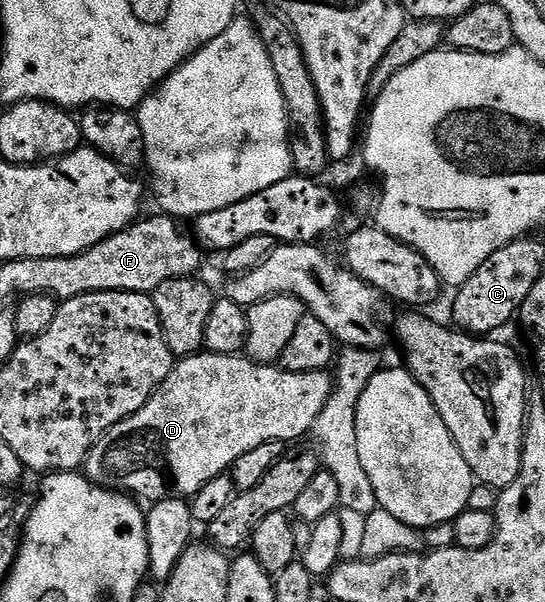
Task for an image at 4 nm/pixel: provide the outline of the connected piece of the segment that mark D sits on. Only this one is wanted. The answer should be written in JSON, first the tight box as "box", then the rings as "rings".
{"box":[85,353,333,501],"rings":[[[200,353],[180,358],[176,362],[175,368],[169,373],[169,377],[153,393],[153,397],[133,417],[121,421],[117,425],[110,427],[99,440],[92,445],[90,453],[87,455],[85,464],[85,474],[89,482],[97,487],[106,487],[120,493],[130,493],[140,500],[149,499],[156,501],[168,499],[171,496],[190,497],[202,489],[206,483],[211,483],[219,474],[226,472],[237,461],[237,457],[249,453],[249,449],[257,449],[257,445],[265,445],[269,441],[277,441],[286,444],[287,439],[299,439],[303,434],[310,432],[315,426],[317,417],[321,409],[325,409],[325,401],[329,401],[333,379],[327,371],[310,371],[309,373],[293,373],[283,370],[279,365],[268,365],[265,363],[254,363],[252,359],[238,355],[212,355],[210,353]]]}

